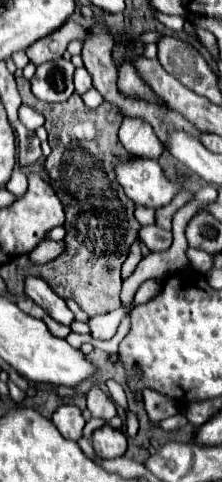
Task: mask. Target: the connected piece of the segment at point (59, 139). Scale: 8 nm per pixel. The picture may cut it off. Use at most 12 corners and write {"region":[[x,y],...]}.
{"region":[[34,98],[66,252],[20,270],[88,316],[122,304],[140,228],[112,170],[124,116]]}

